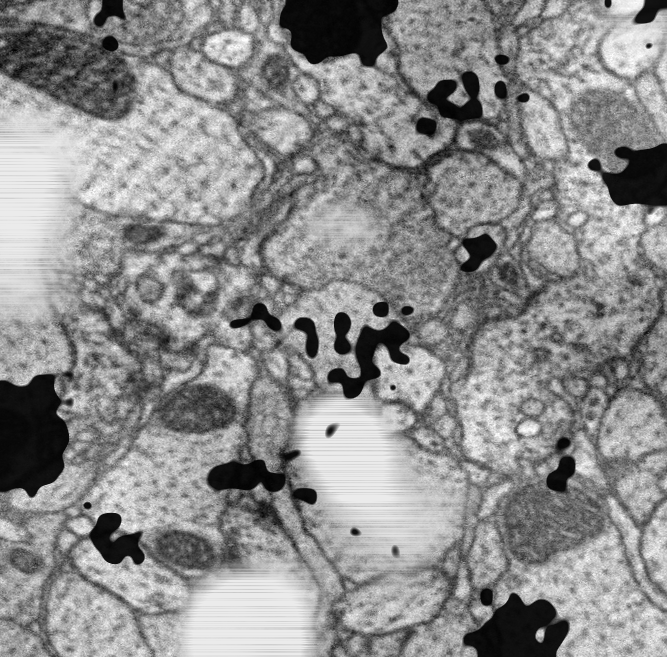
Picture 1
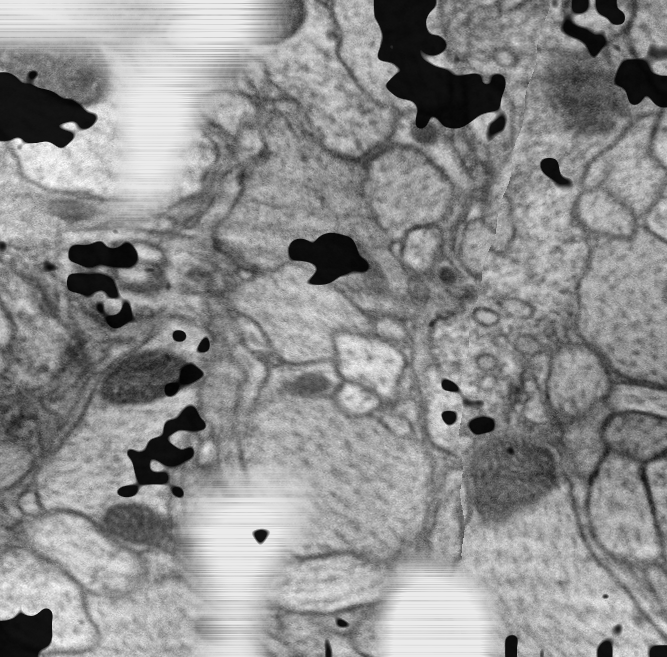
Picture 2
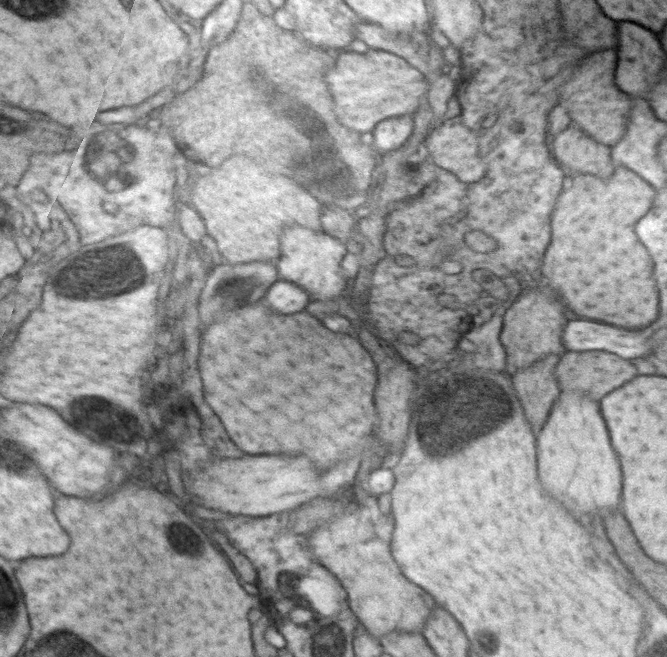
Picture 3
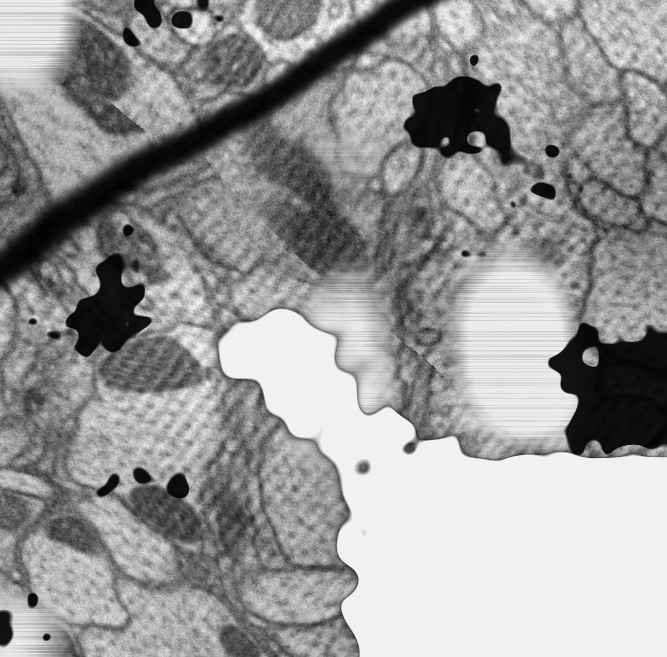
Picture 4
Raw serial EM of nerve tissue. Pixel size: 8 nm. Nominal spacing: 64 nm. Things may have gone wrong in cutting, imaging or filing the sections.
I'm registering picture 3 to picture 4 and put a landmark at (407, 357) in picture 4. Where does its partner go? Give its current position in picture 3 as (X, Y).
(353, 250)

